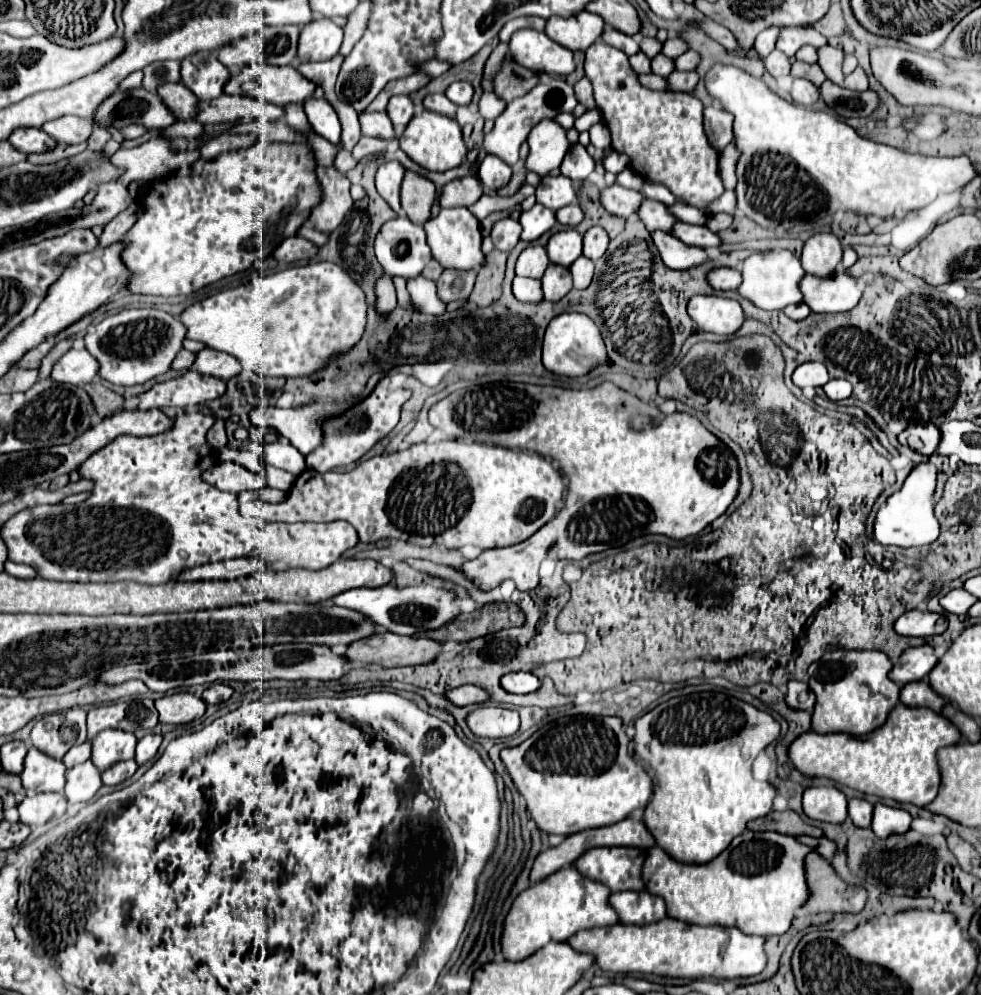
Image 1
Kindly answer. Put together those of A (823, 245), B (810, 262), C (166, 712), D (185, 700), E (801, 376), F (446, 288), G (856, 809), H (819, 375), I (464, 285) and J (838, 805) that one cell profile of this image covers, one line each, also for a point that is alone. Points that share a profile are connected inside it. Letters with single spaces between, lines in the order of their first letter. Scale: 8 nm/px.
A B
C D
E H
F I
G
J

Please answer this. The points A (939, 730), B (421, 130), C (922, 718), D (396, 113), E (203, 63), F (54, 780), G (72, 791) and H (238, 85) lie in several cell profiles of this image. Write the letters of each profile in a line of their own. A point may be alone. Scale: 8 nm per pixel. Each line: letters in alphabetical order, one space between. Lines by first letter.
A C
B
D
E
F
G
H

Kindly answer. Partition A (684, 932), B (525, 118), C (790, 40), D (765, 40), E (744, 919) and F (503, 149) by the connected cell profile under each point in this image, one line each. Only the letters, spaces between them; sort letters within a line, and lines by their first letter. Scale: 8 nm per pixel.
A
B F
C
D
E

